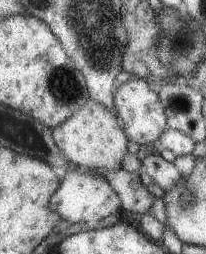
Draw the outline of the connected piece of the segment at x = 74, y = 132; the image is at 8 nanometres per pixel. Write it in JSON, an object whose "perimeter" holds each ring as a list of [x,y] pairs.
{"perimeter":[[[87,100],[82,108],[53,129],[55,145],[74,166],[89,170],[119,170],[119,163],[127,153],[127,139],[113,109],[107,109],[97,101]]]}

